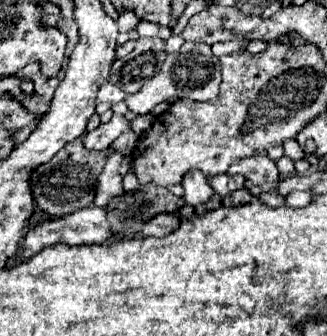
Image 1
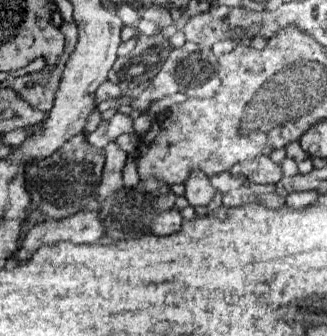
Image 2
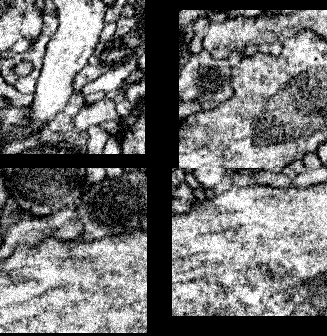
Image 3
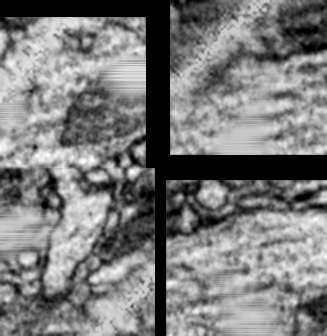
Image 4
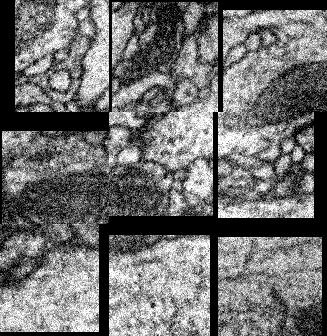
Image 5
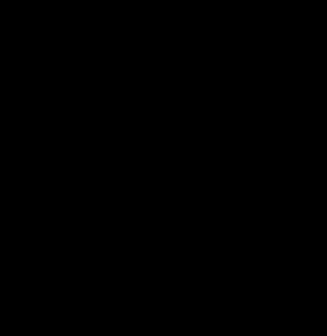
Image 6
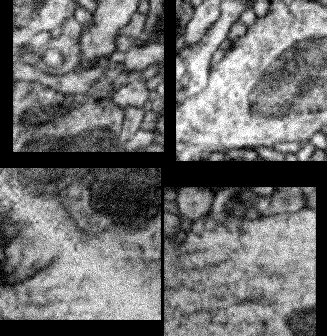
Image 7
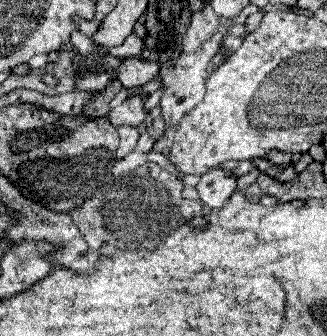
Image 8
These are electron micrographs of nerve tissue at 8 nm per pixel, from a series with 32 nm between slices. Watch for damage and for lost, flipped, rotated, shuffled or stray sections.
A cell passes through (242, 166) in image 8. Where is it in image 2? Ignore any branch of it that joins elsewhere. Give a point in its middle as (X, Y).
(224, 182)

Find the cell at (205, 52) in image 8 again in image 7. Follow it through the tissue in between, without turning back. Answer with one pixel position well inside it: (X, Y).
(189, 70)

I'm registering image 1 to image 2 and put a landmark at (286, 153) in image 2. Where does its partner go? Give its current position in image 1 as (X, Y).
(286, 153)

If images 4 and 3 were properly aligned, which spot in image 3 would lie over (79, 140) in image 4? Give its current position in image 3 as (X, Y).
(268, 141)

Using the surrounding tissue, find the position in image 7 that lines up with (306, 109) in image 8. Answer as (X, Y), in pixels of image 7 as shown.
(311, 96)

